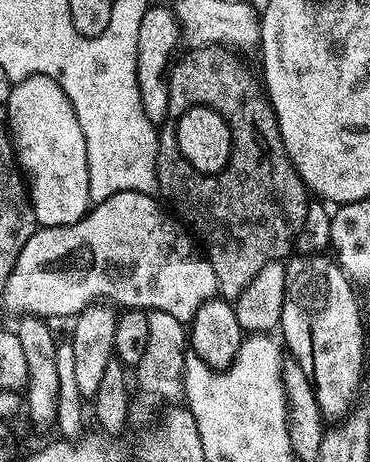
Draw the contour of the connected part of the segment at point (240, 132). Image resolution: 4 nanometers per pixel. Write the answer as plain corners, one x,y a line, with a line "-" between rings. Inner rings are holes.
196,47
185,53
187,55
182,60
179,58
168,71
170,88
166,119
177,121
192,106
208,106
220,113
231,131
230,163
216,175
201,175
194,171
192,165
186,163
186,159
178,151
174,133
159,134
157,194
169,204
172,211
174,206
173,214
200,240
201,250
212,265
212,273
216,273
218,295
227,301
235,301
266,265
270,262
283,262
295,250
294,242
306,223
308,188
284,149
278,119
270,108
269,98
266,98
261,88
257,88
253,79
246,75
238,61
239,56
225,47

